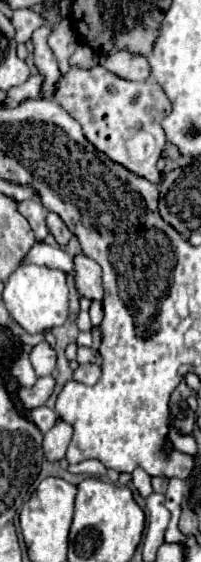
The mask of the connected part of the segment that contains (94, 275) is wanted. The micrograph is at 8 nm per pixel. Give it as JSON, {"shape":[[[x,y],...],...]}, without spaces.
{"shape":[[[74,257],[76,269],[76,289],[88,299],[102,301],[102,279],[100,265],[88,257]]]}

